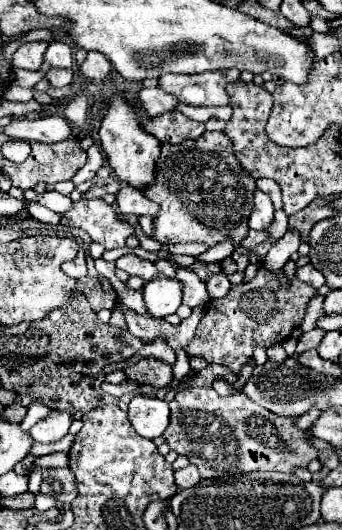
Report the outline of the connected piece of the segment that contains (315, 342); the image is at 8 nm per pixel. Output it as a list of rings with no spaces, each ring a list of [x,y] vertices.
[[[314,328],[313,330],[309,331],[309,333],[305,333],[299,339],[295,357],[298,357],[301,353],[310,350],[310,349],[317,349],[321,339],[325,336],[326,331],[321,328]]]

